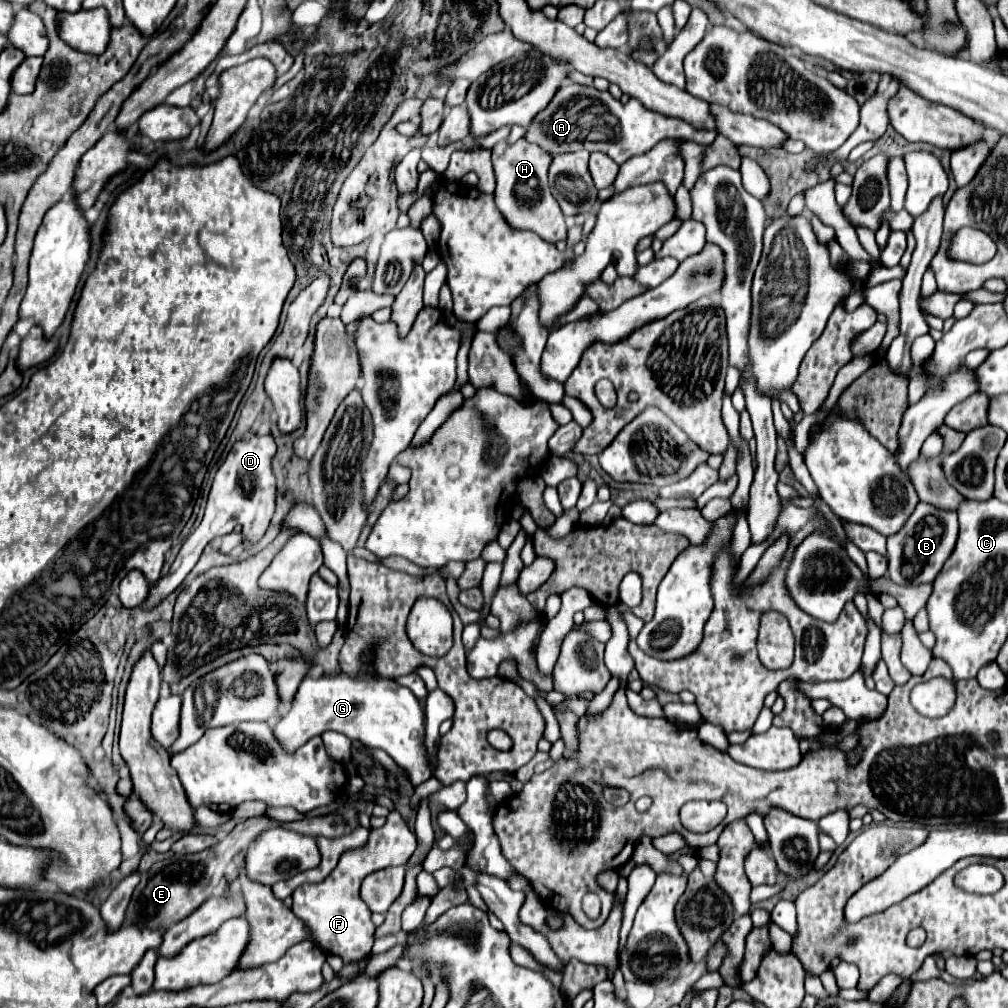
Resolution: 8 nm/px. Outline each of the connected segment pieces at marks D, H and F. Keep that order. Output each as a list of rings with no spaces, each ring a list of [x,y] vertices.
[[[270,433],[268,435],[254,435],[248,441],[240,439],[240,441],[234,443],[234,447],[230,449],[226,461],[216,471],[216,477],[214,477],[214,483],[212,483],[212,489],[210,489],[210,495],[208,495],[208,503],[206,503],[206,511],[204,511],[202,523],[184,541],[184,545],[182,545],[180,553],[176,557],[176,561],[172,563],[168,575],[162,577],[150,589],[150,595],[144,601],[144,607],[152,607],[160,599],[164,599],[168,593],[176,591],[180,587],[180,583],[184,581],[184,577],[196,565],[204,547],[212,539],[232,533],[232,529],[236,525],[254,527],[256,531],[260,531],[262,527],[266,529],[270,525],[270,519],[274,515],[274,505],[276,505],[276,479],[274,479],[274,473],[272,473],[274,455],[276,455],[276,443],[274,443],[274,437]]]
[[[524,137],[516,143],[500,141],[492,147],[492,163],[496,173],[496,205],[504,215],[506,223],[514,229],[528,229],[540,235],[544,241],[556,243],[566,239],[566,223],[560,211],[560,205],[550,193],[548,187],[548,167],[552,155],[544,151],[540,145],[528,143]]]
[[[394,809],[380,829],[372,829],[368,841],[362,847],[348,849],[342,853],[336,869],[322,883],[304,883],[294,893],[292,911],[306,923],[314,943],[327,954],[338,955],[346,965],[360,963],[370,957],[374,943],[374,923],[368,905],[360,899],[360,883],[366,875],[392,867],[406,865],[416,851],[416,835],[410,831],[406,821]]]

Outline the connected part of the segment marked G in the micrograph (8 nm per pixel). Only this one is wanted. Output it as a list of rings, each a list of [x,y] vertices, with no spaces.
[[[370,653],[364,655],[362,669],[356,675],[340,671],[336,675],[306,677],[298,687],[290,713],[274,727],[274,735],[284,749],[294,751],[324,731],[340,731],[366,747],[384,749],[400,767],[408,769],[412,787],[418,787],[430,775],[424,747],[424,709],[410,689],[398,685],[394,679],[378,677],[372,671],[372,661]]]

